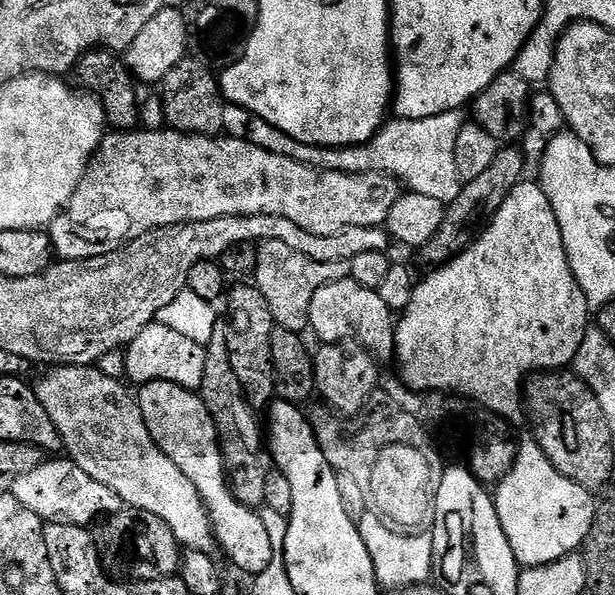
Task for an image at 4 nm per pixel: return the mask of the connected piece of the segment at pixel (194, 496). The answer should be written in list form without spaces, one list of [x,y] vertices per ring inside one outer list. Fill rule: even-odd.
[[[63,364],[50,367],[46,372],[49,373],[35,384],[37,401],[60,434],[68,459],[84,474],[113,490],[125,506],[161,518],[182,549],[202,554],[212,553],[215,548],[213,525],[209,523],[205,502],[187,474],[183,474],[183,470],[179,470],[179,466],[175,466],[171,458],[154,442],[134,393],[129,393],[130,389],[122,381],[105,376],[92,365]]]

